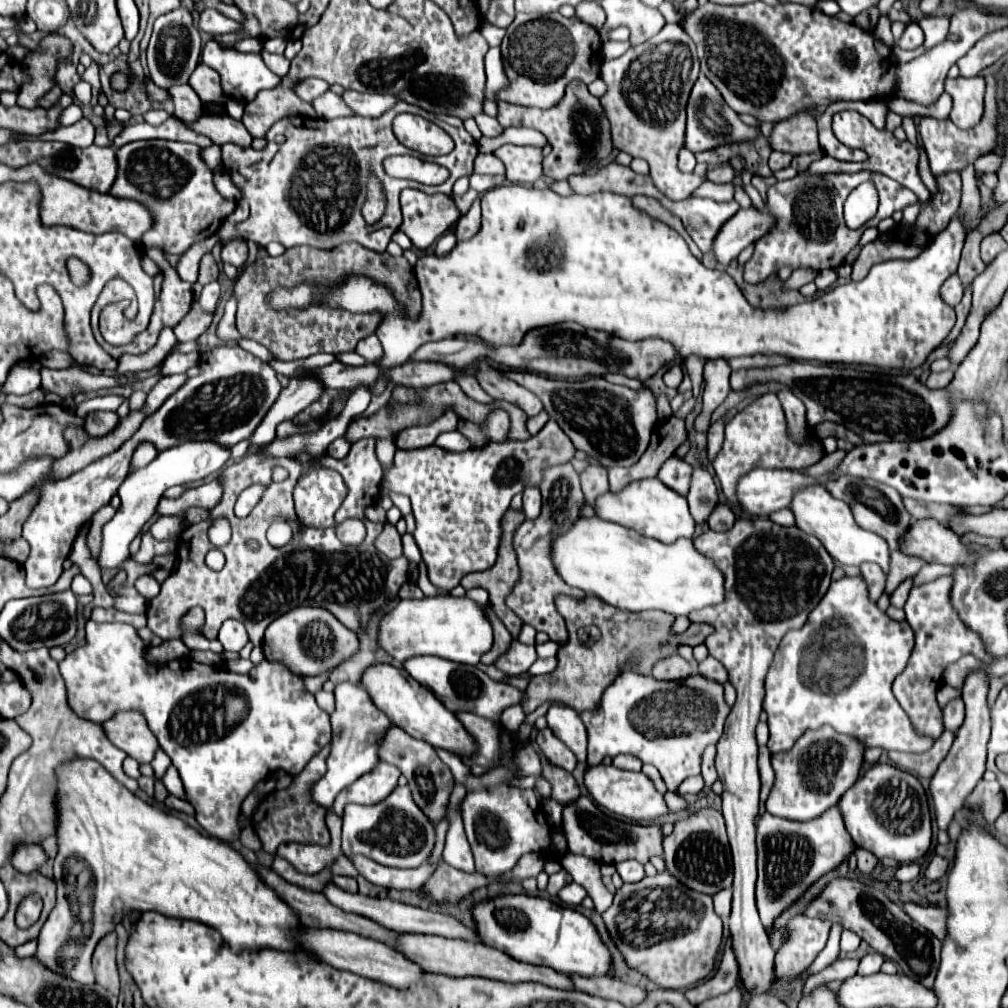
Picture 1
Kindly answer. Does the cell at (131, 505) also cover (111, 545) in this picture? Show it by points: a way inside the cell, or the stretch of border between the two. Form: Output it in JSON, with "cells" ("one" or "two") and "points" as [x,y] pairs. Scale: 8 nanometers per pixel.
{"cells":"one","points":[[122,525]]}

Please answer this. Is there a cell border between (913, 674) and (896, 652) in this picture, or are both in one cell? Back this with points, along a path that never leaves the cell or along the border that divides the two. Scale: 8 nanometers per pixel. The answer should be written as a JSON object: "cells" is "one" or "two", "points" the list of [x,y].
{"cells":"two","points":[[905,620],[910,624],[914,632],[915,645],[906,668],[894,681],[893,694],[896,696],[900,707],[910,718],[912,727],[915,729]]}

